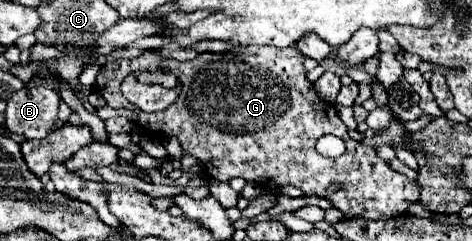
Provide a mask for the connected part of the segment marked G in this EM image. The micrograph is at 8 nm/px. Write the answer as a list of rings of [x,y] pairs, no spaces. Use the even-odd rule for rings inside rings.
[[[236,47],[226,53],[202,53],[194,57],[194,61],[164,61],[164,67],[176,71],[176,77],[182,85],[176,101],[158,113],[138,111],[138,127],[144,133],[152,133],[158,137],[178,137],[184,155],[196,157],[210,179],[230,181],[232,177],[242,177],[256,187],[266,187],[264,191],[272,191],[274,187],[292,185],[302,189],[306,195],[326,197],[326,189],[330,183],[344,185],[342,191],[330,195],[330,203],[344,217],[364,217],[364,219],[388,219],[406,215],[408,207],[420,199],[418,181],[410,181],[408,177],[390,169],[390,165],[376,155],[376,149],[364,147],[358,141],[348,137],[346,125],[340,121],[336,107],[322,101],[314,91],[312,83],[306,79],[304,57],[294,49],[276,49],[276,47]],[[322,135],[336,135],[346,143],[346,155],[338,159],[328,159],[316,153],[314,145]]]

